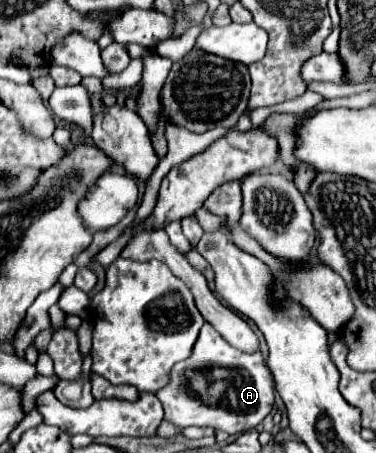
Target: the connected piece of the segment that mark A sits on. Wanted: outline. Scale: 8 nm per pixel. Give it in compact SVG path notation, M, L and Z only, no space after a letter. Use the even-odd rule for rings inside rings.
M200 329L200 337L194 345L192 355L172 367L168 385L158 389L156 395L162 401L164 419L181 431L188 425L206 425L234 435L254 429L272 411L274 381L260 351L238 351L226 339L222 339L216 329ZM200 373L214 375L208 375L208 383L200 385Z

